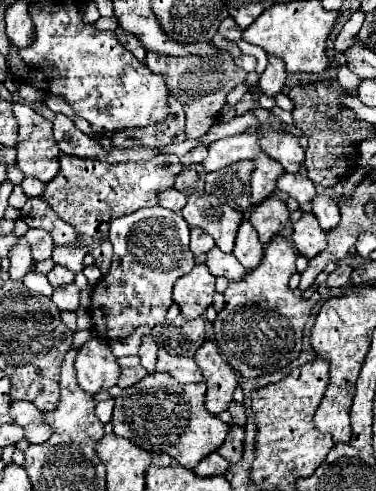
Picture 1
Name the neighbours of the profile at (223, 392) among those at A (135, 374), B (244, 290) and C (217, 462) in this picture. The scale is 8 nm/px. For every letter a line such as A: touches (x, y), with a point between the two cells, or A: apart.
A: apart
B: touches (226, 360)
C: apart

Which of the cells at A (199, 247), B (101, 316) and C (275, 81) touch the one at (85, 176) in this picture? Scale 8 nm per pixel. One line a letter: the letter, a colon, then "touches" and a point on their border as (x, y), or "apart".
A: apart
B: touches (123, 215)
C: apart

